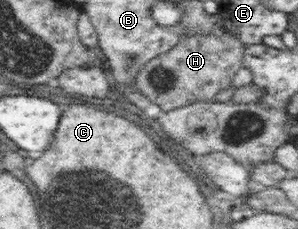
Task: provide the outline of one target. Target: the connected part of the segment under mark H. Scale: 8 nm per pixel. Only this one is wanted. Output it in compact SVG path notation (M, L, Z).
M225 30L181 38L168 52L156 54L155 58L142 64L133 83L135 88L152 103L158 104L164 112L171 112L192 102L215 101L232 90L232 77L239 72L239 68L244 68L245 48L240 38Z

